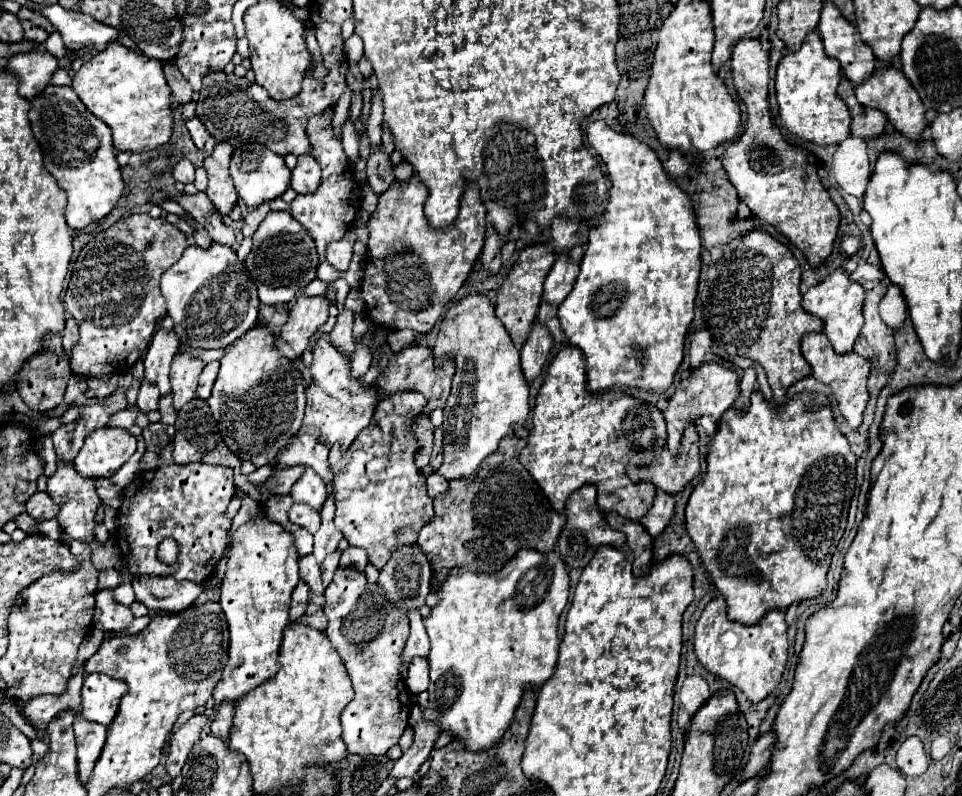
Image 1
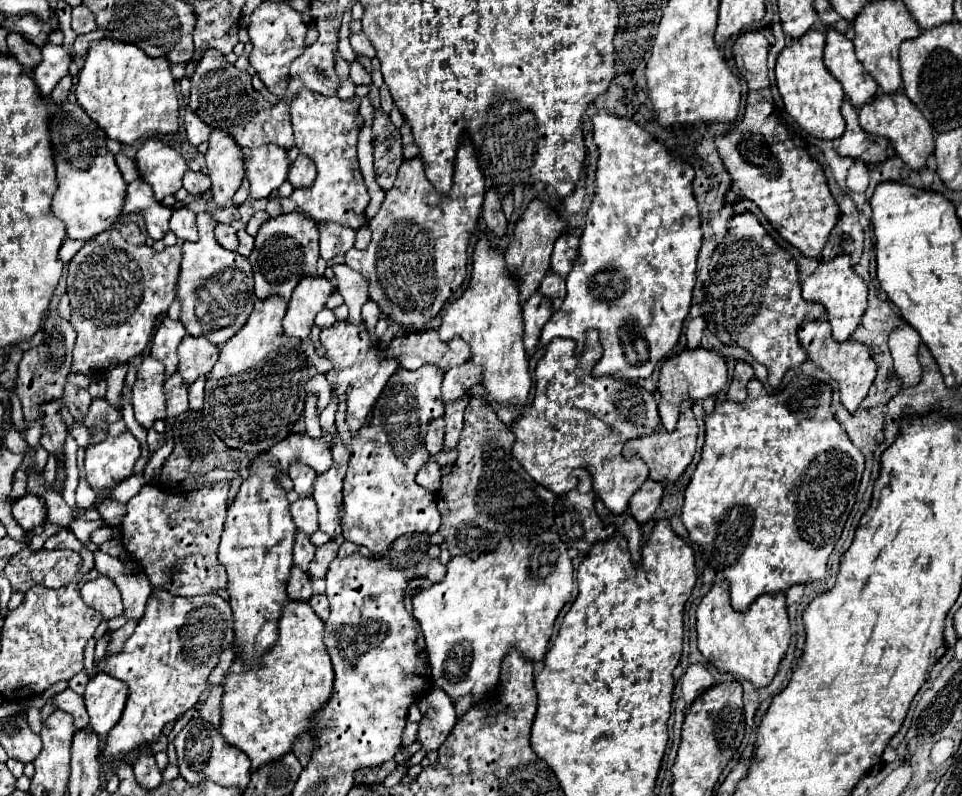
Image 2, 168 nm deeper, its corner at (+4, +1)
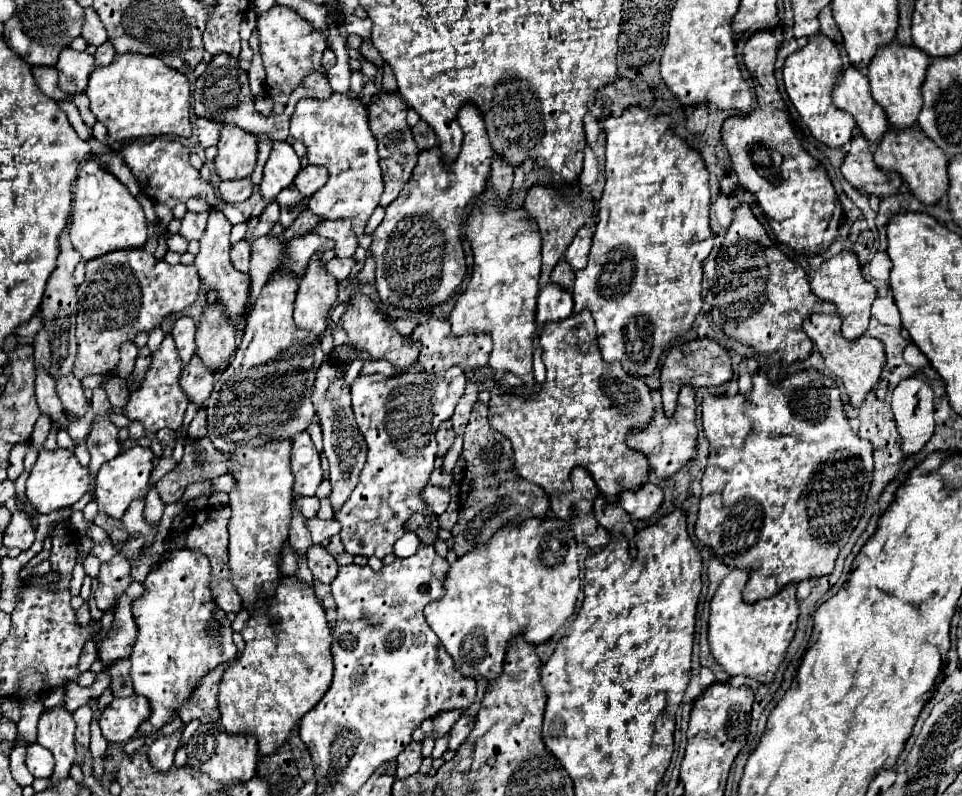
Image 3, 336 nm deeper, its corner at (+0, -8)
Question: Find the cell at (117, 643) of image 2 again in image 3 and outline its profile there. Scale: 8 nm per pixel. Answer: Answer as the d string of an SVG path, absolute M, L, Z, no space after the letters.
M117 660L113 666L105 668L105 674L111 676L111 688L115 696L131 696L133 686L129 678L129 660Z

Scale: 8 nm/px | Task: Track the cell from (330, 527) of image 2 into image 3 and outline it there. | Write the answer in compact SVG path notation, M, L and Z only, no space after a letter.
M327 356L313 384L313 406L321 424L323 448L325 448L323 454L329 460L329 480L333 486L333 494L329 496L329 500L335 512L345 504L345 500L353 492L365 464L365 454L367 454L367 444L357 428L353 408L351 408L351 388L343 386L345 372L347 372L347 366L343 366L335 356Z

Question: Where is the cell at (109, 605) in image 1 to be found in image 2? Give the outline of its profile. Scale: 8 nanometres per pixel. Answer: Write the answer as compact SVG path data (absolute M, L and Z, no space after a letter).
M105 575L87 581L81 587L81 597L85 599L85 603L89 603L89 607L93 607L101 615L103 621L109 621L123 613L121 593L117 591L117 585Z

